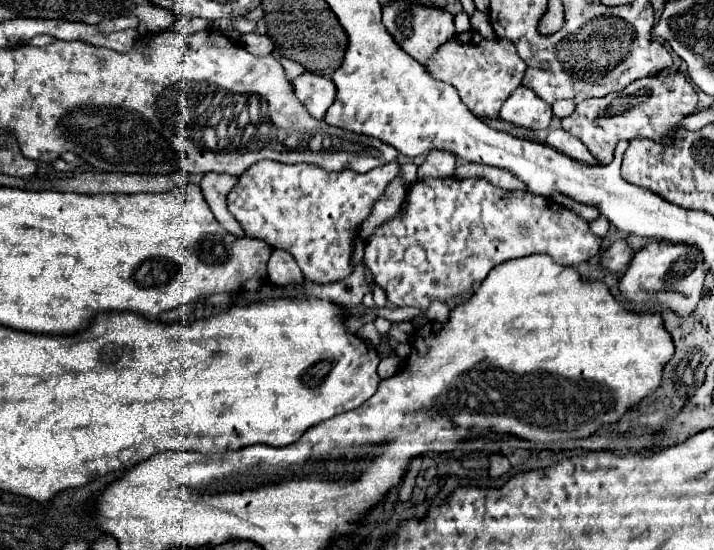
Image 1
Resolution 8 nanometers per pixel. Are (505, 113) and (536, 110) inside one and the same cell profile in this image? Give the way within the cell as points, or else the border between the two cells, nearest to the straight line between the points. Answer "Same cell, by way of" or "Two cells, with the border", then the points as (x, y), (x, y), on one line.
Same cell, by way of (509, 107)

